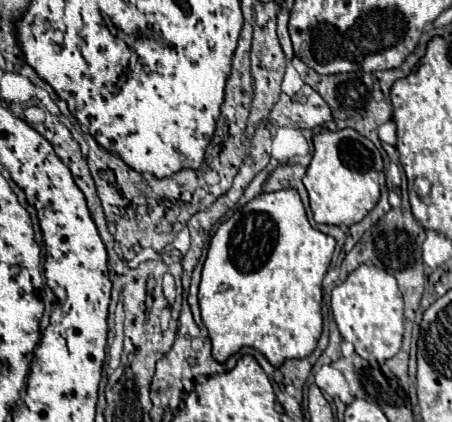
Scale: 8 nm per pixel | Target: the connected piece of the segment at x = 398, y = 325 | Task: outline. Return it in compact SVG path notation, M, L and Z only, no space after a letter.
M362 264L356 268L340 286L332 290L332 314L338 324L338 330L346 342L350 342L356 348L356 354L360 354L364 360L390 360L392 356L398 354L402 346L402 334L404 334L404 304L402 304L402 294L398 290L396 278L390 276L388 272Z

